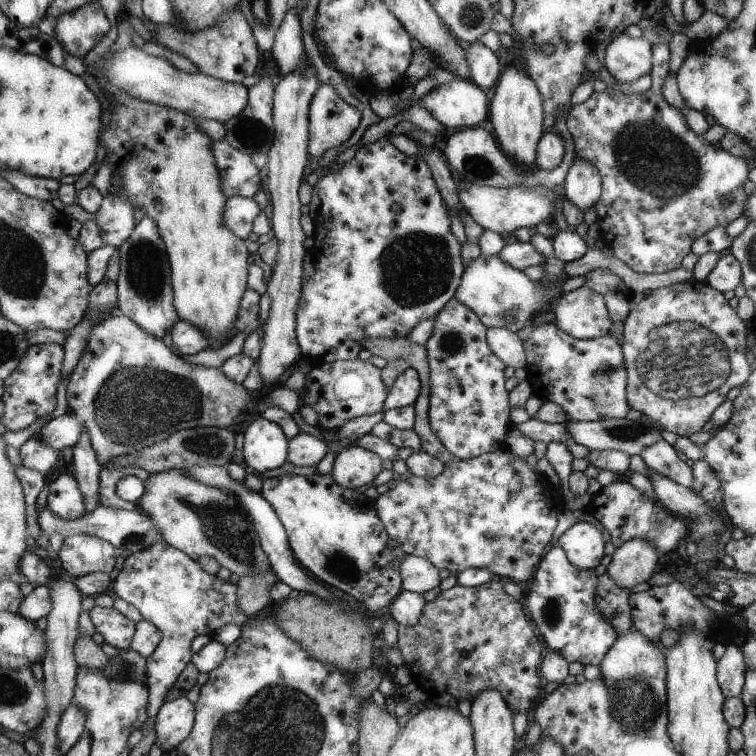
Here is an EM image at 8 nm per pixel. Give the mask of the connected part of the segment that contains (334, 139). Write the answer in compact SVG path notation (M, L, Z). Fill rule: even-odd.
M329 84L318 87L309 106L310 156L318 159L326 150L346 142L360 122L360 112L348 105Z

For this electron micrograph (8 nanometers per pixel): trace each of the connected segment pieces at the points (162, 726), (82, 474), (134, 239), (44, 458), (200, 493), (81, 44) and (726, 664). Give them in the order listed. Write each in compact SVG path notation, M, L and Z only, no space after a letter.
M186 697L162 703L160 712L155 716L155 744L163 754L176 750L193 732L194 705Z
M84 427L78 442L73 446L69 471L77 480L80 492L83 494L86 513L99 505L99 474L102 469L103 466L97 459L97 452L91 445L91 436L88 429Z
M144 216L118 250L121 269L115 282L119 312L137 323L150 336L161 339L166 332L171 332L180 318L174 306L172 266L168 250L154 219Z
M37 434L27 440L20 448L22 466L30 470L40 471L44 476L52 470L59 460L60 452L50 448L39 440Z
M182 469L152 473L143 483L145 491L136 504L152 519L170 546L190 556L212 556L240 577L270 570L269 555L261 547L260 534L236 495L201 483Z
M96 1L60 17L55 36L70 56L83 60L109 30L110 20Z
M727 642L723 645L718 661L718 682L725 698L740 697L745 683L744 658L741 647Z

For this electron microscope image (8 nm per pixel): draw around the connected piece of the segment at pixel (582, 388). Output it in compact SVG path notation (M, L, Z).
M554 323L538 324L523 345L528 382L544 402L561 406L568 420L624 419L628 414L631 407L626 398L628 370L624 351L610 331L605 337L580 340L566 334Z

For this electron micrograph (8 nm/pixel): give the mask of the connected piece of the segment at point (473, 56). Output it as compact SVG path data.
M481 40L474 42L466 52L466 61L471 68L471 81L484 90L493 91L500 76L500 62L496 53L484 47Z

